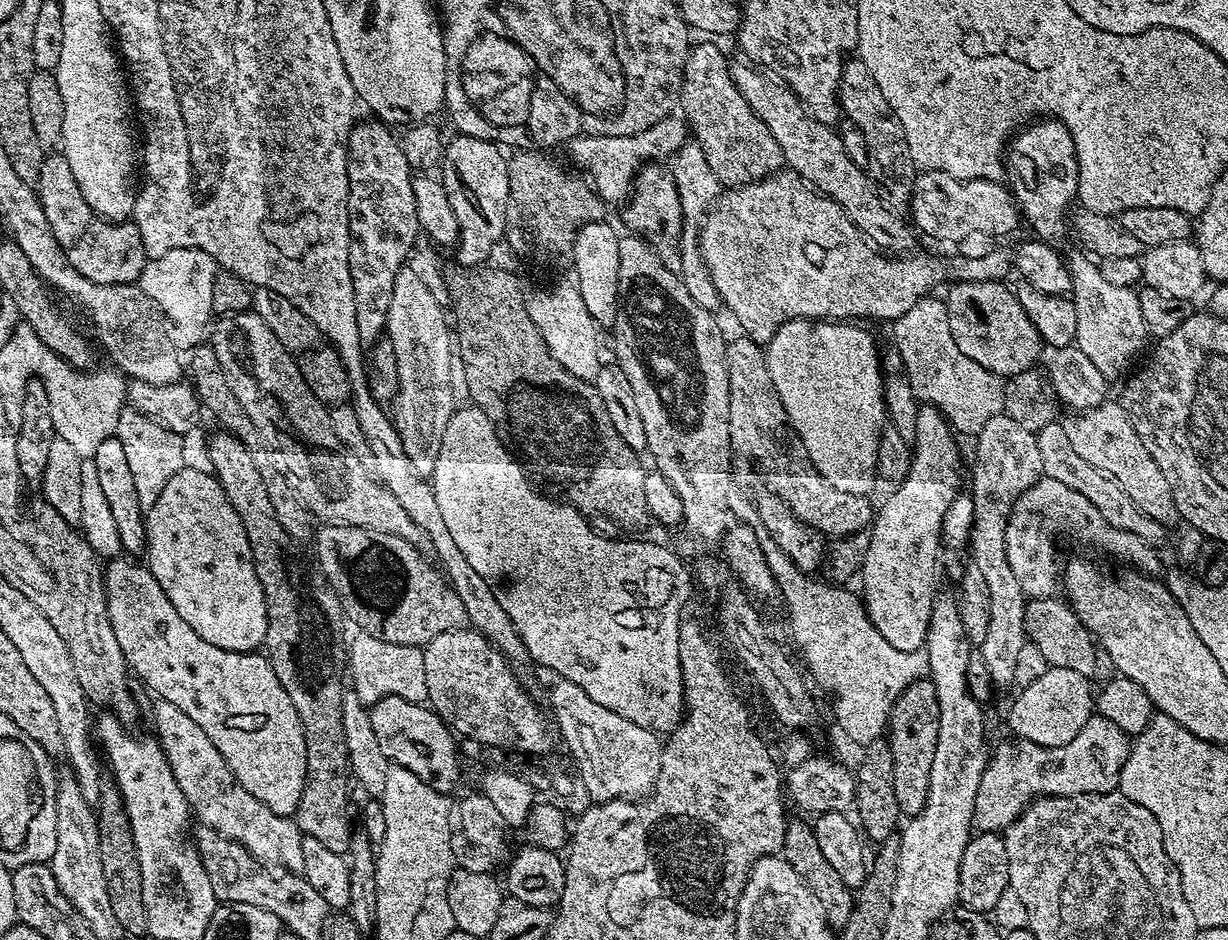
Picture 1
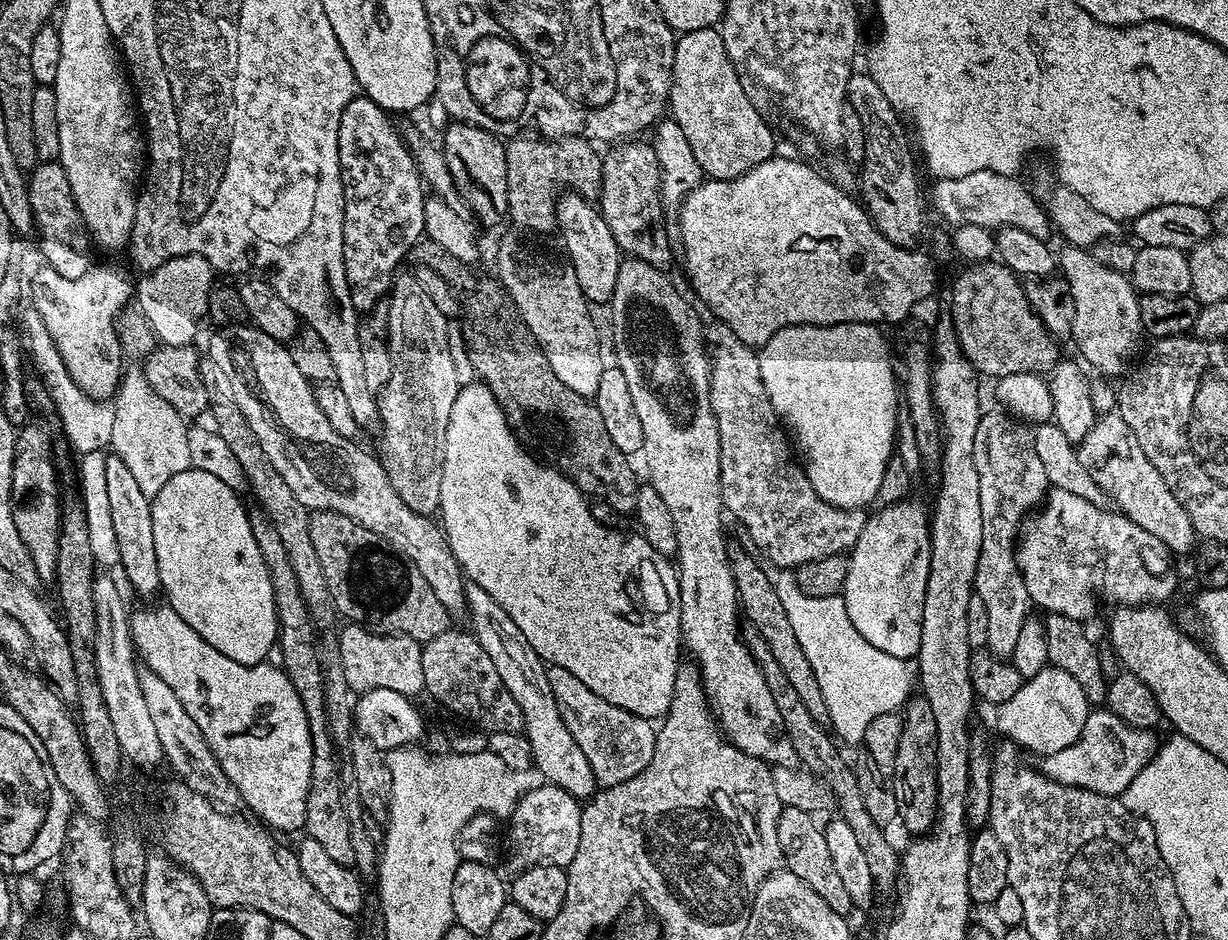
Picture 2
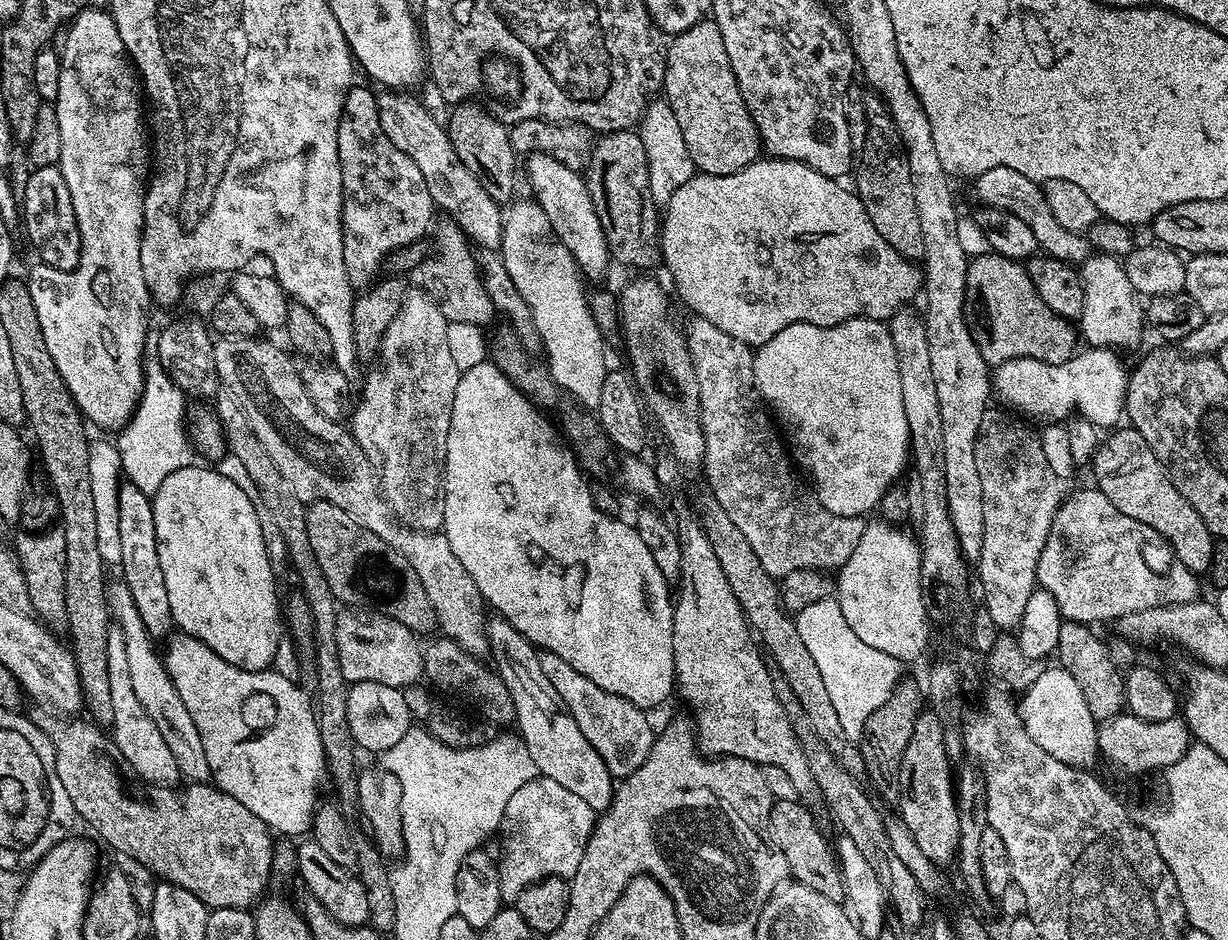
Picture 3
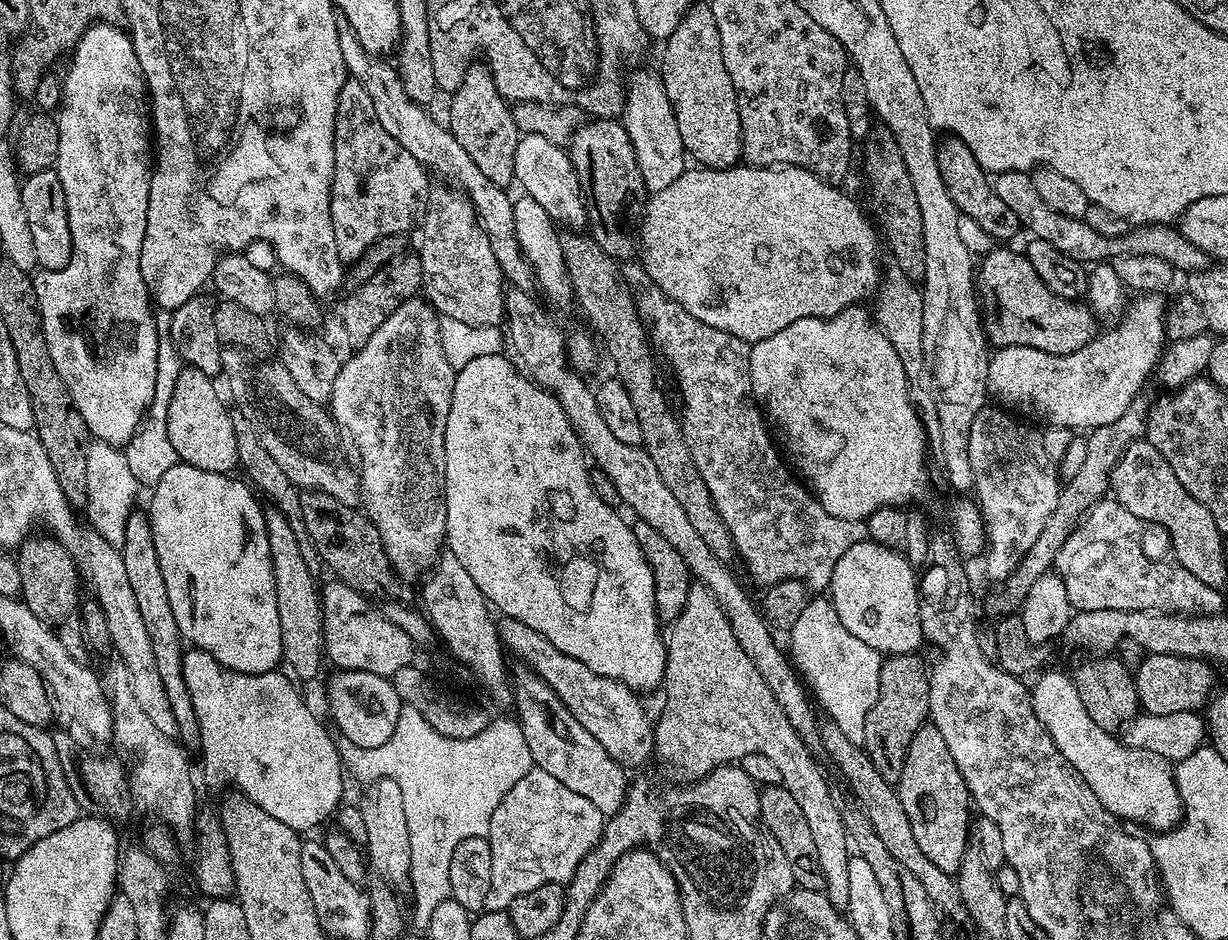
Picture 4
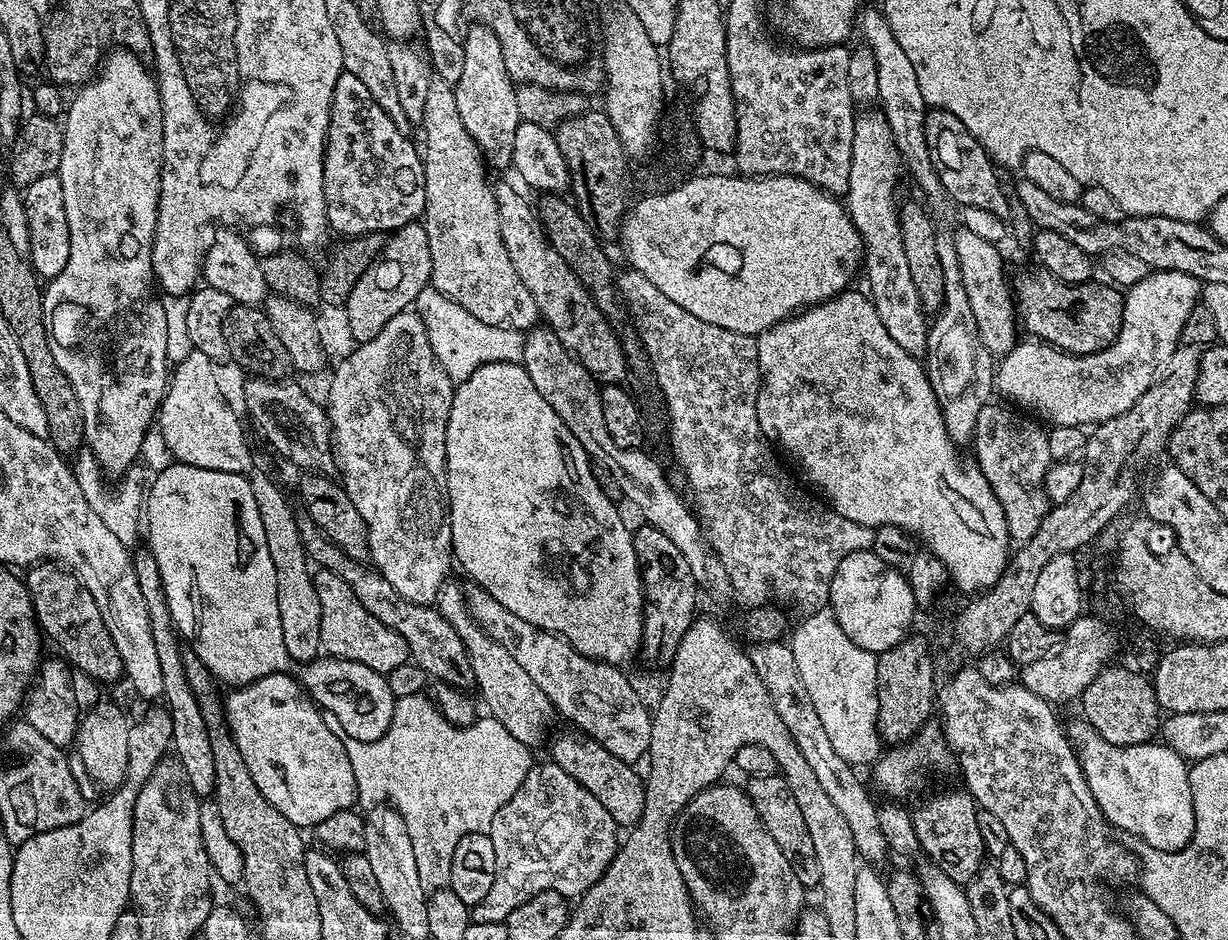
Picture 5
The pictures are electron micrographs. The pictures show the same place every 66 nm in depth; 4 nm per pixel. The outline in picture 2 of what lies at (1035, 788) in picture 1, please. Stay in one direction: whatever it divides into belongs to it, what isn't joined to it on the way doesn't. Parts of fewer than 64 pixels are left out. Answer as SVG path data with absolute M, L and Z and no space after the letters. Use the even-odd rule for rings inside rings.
M1107 710L1089 711L1080 737L1057 753L1045 755L1038 764L1039 771L1060 784L1085 788L1103 796L1123 797L1126 786L1134 782L1138 770L1152 760L1158 747L1157 733L1147 728L1135 728L1113 712ZM1101 711L1101 712L1100 712Z

